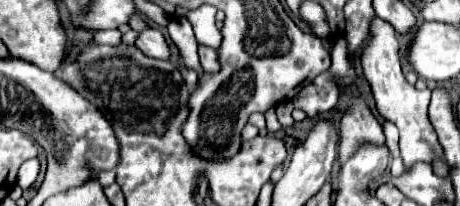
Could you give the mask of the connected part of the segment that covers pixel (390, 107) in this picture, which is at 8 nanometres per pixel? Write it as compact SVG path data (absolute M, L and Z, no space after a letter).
M374 18L374 28L370 28L370 40L366 42L366 48L362 50L360 62L364 68L364 76L374 92L378 114L384 120L396 124L400 130L400 154L402 154L406 170L410 170L416 162L432 164L438 158L444 160L442 146L428 120L430 90L420 92L406 82L402 68L400 68L400 46L398 46L396 32L382 18Z

